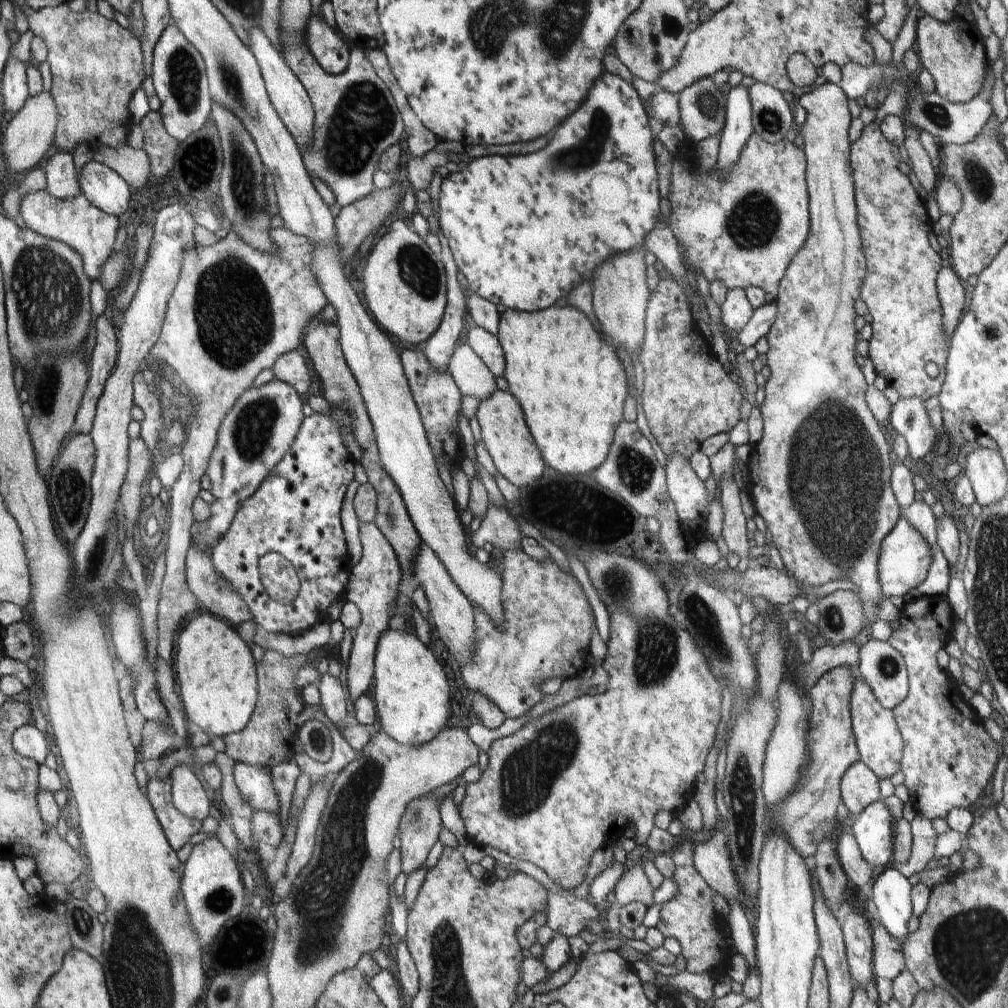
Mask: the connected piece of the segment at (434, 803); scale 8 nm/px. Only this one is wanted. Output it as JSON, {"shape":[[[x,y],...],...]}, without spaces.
{"shape":[[[424,797],[412,800],[406,807],[398,828],[401,840],[401,872],[404,872],[406,877],[422,868],[428,858],[428,852],[438,842],[438,834],[443,826],[440,804],[442,798],[439,800],[435,797]]]}

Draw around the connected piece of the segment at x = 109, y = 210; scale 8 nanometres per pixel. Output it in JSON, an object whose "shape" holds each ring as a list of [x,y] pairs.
{"shape":[[[88,162],[80,172],[79,185],[88,202],[102,212],[119,217],[128,210],[130,186],[105,164]]]}

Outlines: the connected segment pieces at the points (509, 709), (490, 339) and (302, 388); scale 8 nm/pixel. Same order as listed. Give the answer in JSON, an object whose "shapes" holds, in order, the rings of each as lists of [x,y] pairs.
{"shapes":[[[[522,550],[502,552],[502,560],[490,562],[502,578],[502,604],[504,604],[504,624],[500,630],[480,608],[474,608],[476,624],[476,652],[472,652],[472,662],[460,666],[462,680],[470,692],[484,694],[490,702],[496,704],[508,718],[520,718],[544,697],[540,684],[548,678],[561,681],[580,675],[588,664],[585,657],[589,654],[592,628],[596,626],[594,611],[588,603],[580,582],[573,574],[564,572],[553,558],[546,562],[537,562]]],[[[474,324],[474,328],[471,328],[468,332],[468,340],[466,342],[478,355],[478,358],[484,361],[488,370],[495,377],[503,376],[506,361],[503,348],[500,346],[500,341],[496,336]]],[[[296,349],[277,358],[271,369],[274,380],[281,380],[290,384],[299,395],[306,394],[310,390],[312,372],[308,368],[306,358],[299,354]]]]}

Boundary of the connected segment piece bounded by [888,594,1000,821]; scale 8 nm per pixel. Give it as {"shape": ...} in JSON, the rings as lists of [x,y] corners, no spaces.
{"shape":[[[913,594],[900,611],[900,621],[898,621],[900,628],[892,631],[888,643],[904,657],[909,678],[909,692],[892,711],[905,744],[901,758],[903,784],[910,792],[910,800],[916,812],[920,812],[931,821],[934,818],[946,818],[952,808],[973,809],[980,796],[984,794],[984,790],[988,788],[1000,756],[998,756],[996,737],[984,730],[983,720],[976,718],[976,712],[962,700],[960,692],[957,691],[958,684],[948,678],[948,671],[940,668],[936,661],[936,652],[945,648],[954,630],[953,612],[946,596],[928,598]]]}

